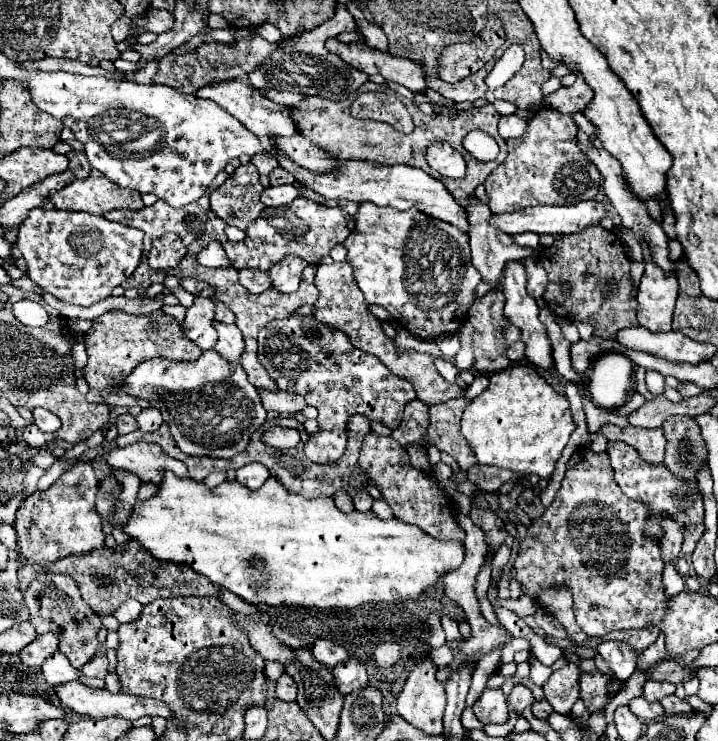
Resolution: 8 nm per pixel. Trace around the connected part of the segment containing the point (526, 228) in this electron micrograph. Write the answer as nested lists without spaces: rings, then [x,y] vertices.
[[[588,200],[588,202],[580,202],[574,206],[534,206],[534,208],[524,208],[518,210],[514,214],[494,214],[492,216],[492,226],[496,226],[496,230],[506,232],[506,234],[522,234],[522,232],[536,232],[536,234],[552,234],[552,236],[560,236],[560,234],[572,234],[572,232],[580,232],[586,224],[602,220],[604,218],[604,206],[600,202]]]

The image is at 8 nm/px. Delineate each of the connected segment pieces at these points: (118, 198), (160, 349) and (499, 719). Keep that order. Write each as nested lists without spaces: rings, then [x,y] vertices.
[[[92,170],[92,174],[86,180],[76,180],[66,188],[54,192],[50,196],[50,202],[58,210],[88,212],[98,216],[102,216],[108,210],[144,208],[140,192],[112,186],[112,182],[108,182],[108,178],[104,178],[104,174],[100,174],[98,170]]]
[[[122,310],[108,312],[94,320],[94,326],[84,336],[88,366],[84,368],[84,378],[90,390],[102,390],[106,386],[122,386],[124,378],[148,358],[168,358],[168,360],[196,360],[202,350],[184,338],[180,324],[174,316],[164,314],[162,310],[150,314],[128,314]]]
[[[484,690],[472,708],[482,724],[504,724],[508,720],[506,696],[502,690]]]

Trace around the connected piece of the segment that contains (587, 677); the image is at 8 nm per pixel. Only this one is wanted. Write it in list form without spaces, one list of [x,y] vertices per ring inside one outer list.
[[[584,672],[580,676],[580,698],[584,700],[586,708],[590,712],[597,712],[606,706],[606,702],[610,700],[608,698],[608,684],[612,682],[610,676],[604,676],[602,672],[594,672],[594,674],[588,674]]]

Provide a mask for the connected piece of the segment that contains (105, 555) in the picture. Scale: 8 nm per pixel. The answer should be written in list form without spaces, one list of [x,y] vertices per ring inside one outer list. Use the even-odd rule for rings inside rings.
[[[128,540],[120,550],[92,550],[88,554],[80,556],[68,556],[64,560],[58,560],[48,566],[40,566],[35,562],[24,561],[18,570],[19,589],[26,590],[30,582],[40,573],[54,572],[54,574],[70,574],[80,592],[82,600],[98,614],[112,614],[124,600],[134,598],[140,604],[148,604],[156,598],[170,598],[170,596],[218,596],[220,586],[208,582],[208,578],[196,574],[192,568],[184,564],[166,564],[156,562],[144,546],[140,546],[136,540]]]

